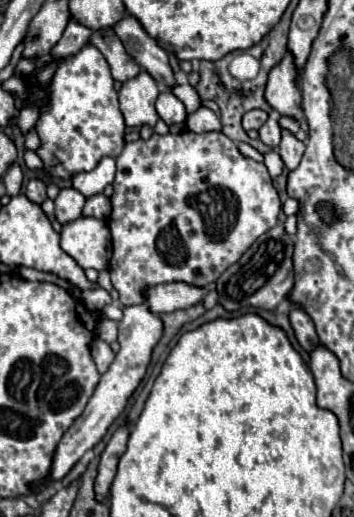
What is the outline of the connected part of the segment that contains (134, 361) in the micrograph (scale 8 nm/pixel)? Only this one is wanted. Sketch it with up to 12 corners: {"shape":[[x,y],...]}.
{"shape":[[147,305],[123,307],[119,349],[55,449],[61,481],[103,439],[163,333]]}

